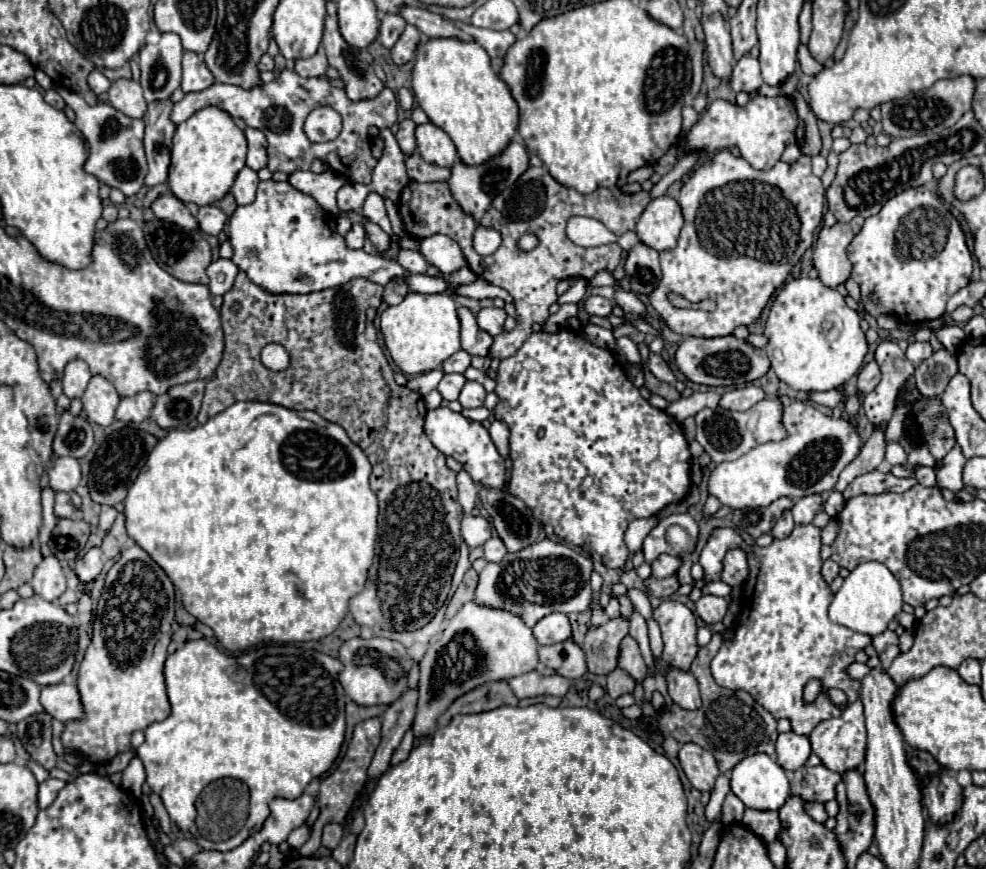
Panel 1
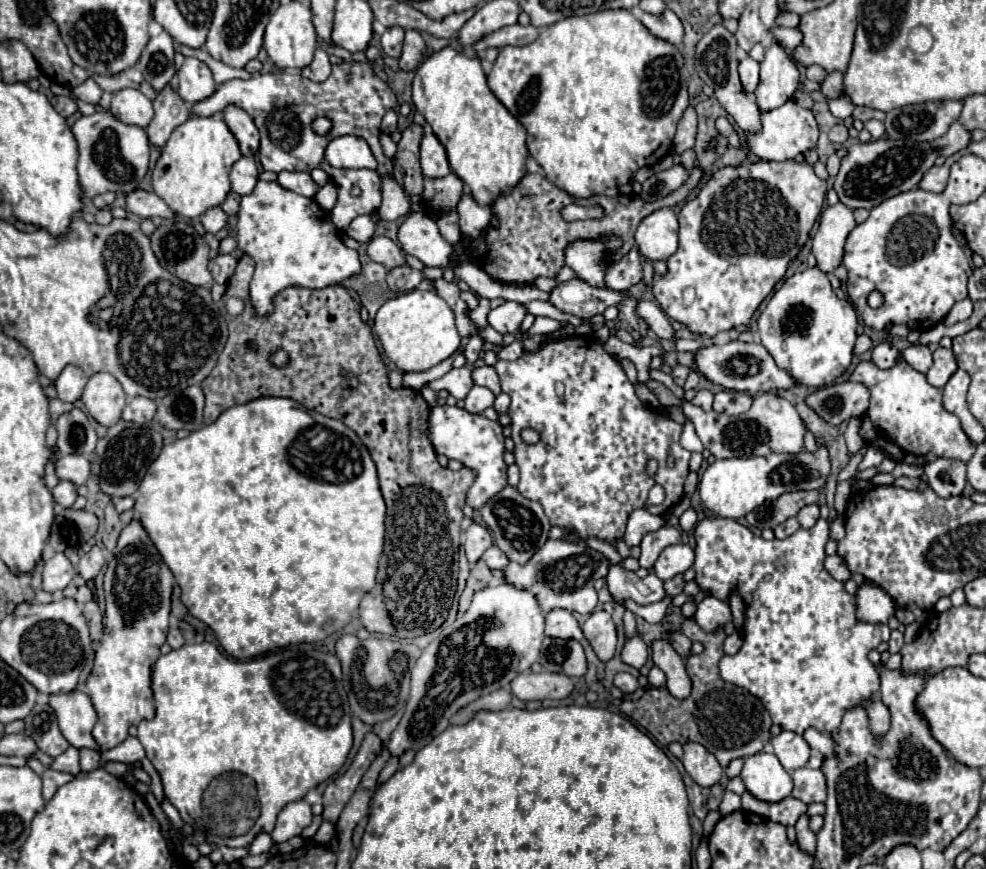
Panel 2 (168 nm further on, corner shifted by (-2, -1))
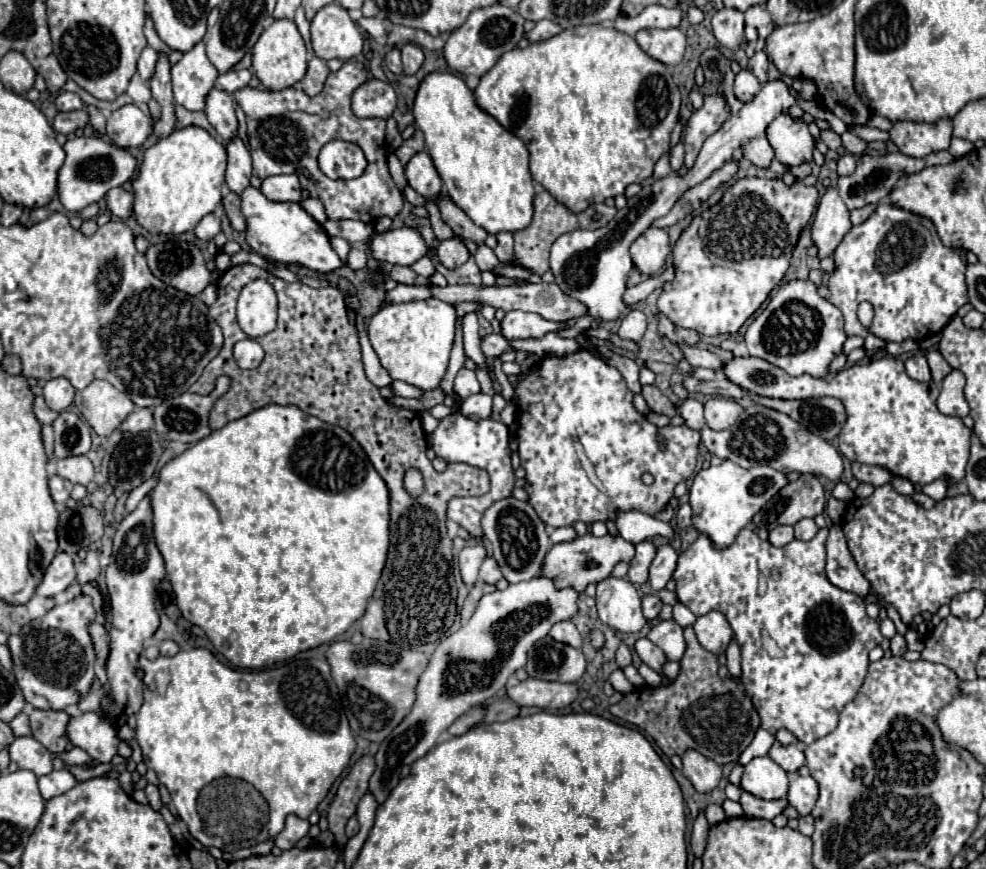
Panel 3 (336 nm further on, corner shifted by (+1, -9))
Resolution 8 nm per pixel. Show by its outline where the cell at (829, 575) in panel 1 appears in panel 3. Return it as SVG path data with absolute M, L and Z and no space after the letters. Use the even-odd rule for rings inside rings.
M839 525L831 527L831 533L827 539L827 567L825 569L827 569L827 579L835 587L843 591L851 591L859 597L875 595L871 591L871 583L867 583L867 579L857 569Z

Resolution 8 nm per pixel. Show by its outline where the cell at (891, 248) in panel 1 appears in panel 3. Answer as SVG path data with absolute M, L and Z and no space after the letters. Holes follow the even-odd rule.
M891 201L879 203L865 223L853 227L835 249L833 259L835 271L831 273L829 281L829 301L841 309L845 317L845 331L849 337L867 337L871 333L887 341L923 341L939 333L957 313L957 309L969 301L965 285L965 263L961 261L961 257L941 243L935 225L927 217L905 211ZM861 301L869 301L875 309L875 317L869 327L863 327L857 319L857 307Z

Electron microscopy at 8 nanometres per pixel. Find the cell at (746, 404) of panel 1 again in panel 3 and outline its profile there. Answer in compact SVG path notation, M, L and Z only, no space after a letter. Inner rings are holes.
M713 397L705 403L705 421L715 431L731 427L731 423L735 423L735 419L741 413L743 413L743 407L733 399Z

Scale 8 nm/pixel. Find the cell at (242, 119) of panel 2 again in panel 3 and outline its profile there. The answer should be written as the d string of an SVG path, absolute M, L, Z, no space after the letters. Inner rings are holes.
M211 89L211 93L207 95L205 115L207 115L209 123L215 127L217 135L223 143L229 143L231 139L237 137L239 123L237 123L237 117L235 117L233 99L231 99L229 93Z

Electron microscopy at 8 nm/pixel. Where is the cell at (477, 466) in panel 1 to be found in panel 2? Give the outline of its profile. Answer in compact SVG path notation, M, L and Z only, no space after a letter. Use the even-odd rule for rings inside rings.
M432 407L430 409L430 419L428 419L428 437L436 449L436 453L442 453L446 457L452 457L460 461L462 465L472 465L476 471L476 481L468 489L466 503L472 509L480 509L486 501L490 501L498 491L502 491L506 483L506 469L508 465L504 463L504 435L502 435L502 425L498 421L490 421L484 415L472 415L466 409L460 407Z

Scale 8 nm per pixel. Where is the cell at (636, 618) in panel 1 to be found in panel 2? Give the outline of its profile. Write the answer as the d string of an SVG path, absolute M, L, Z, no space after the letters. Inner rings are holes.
M666 596L662 601L654 604L640 606L634 601L628 599L624 606L627 610L632 611L636 616L642 617L649 623L659 623L666 615L668 604L672 601L672 597Z

